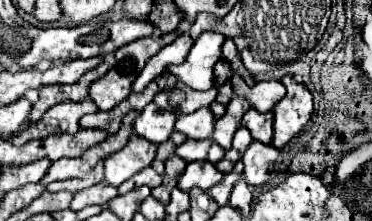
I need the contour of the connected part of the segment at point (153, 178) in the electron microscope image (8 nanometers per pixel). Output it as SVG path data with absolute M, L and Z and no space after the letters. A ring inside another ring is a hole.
M149 167L149 169L143 169L141 173L137 173L137 177L121 183L121 187L117 187L117 189L119 189L119 195L125 195L125 193L129 193L129 191L141 187L141 185L149 185L149 187L153 189L153 187L161 185L161 181L163 181L163 179Z

